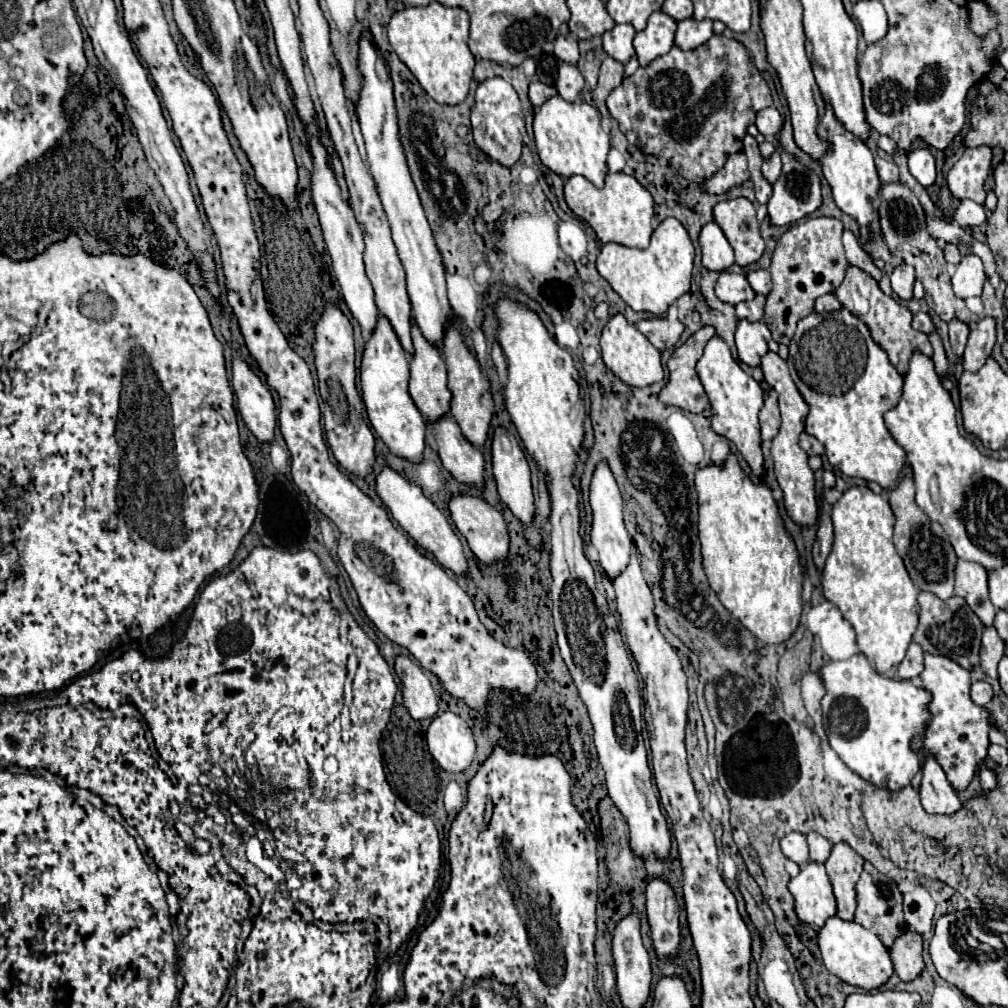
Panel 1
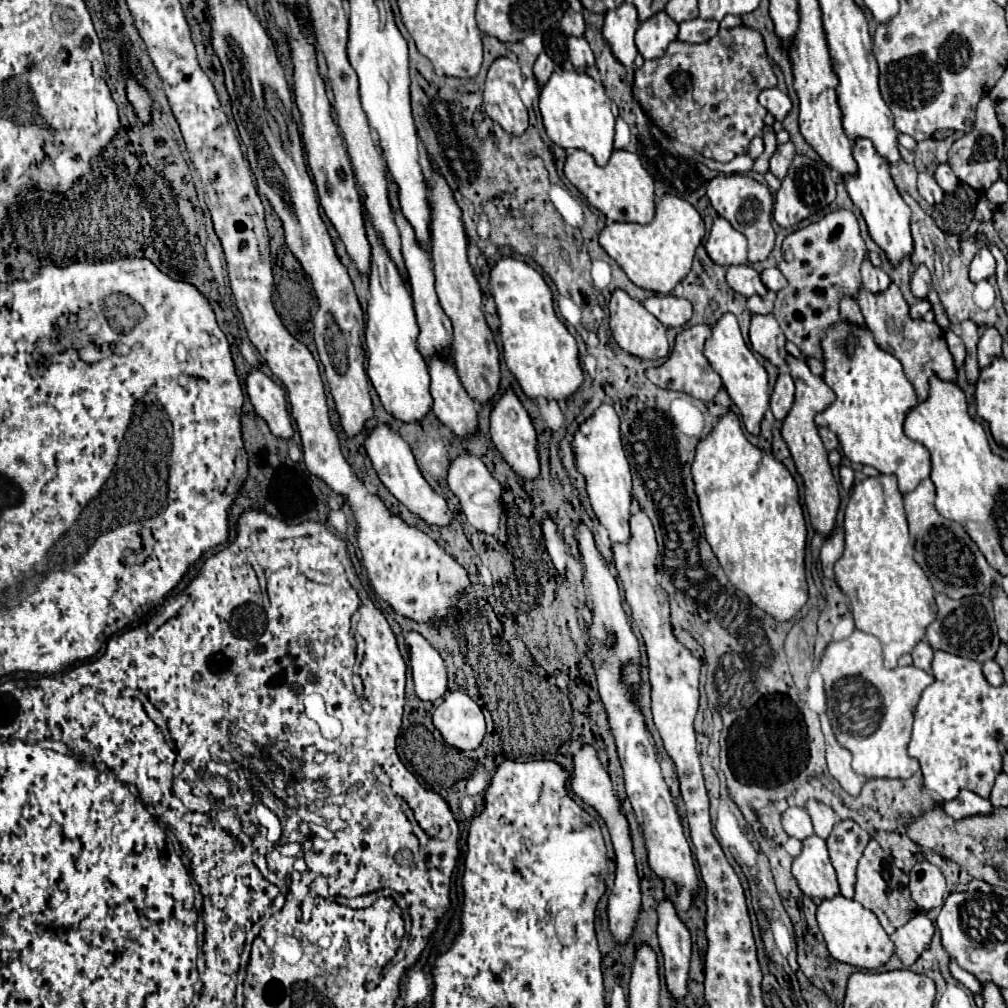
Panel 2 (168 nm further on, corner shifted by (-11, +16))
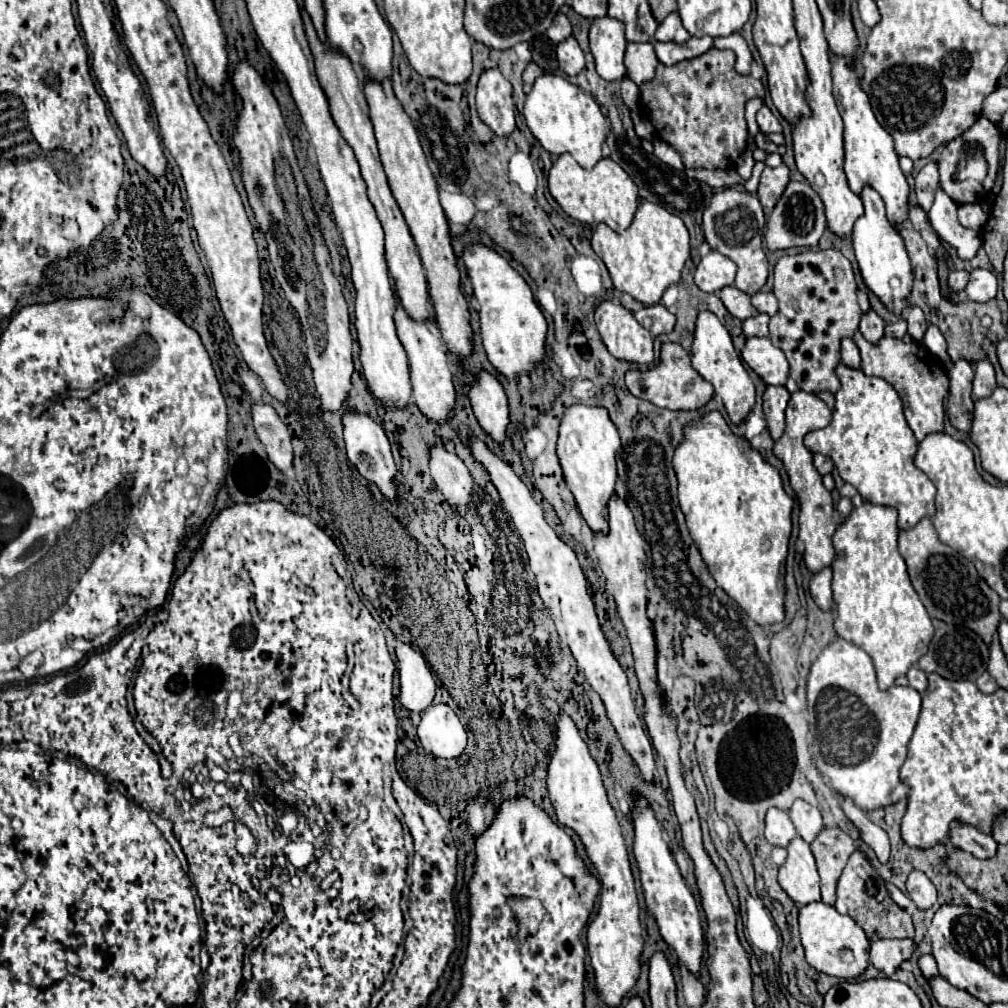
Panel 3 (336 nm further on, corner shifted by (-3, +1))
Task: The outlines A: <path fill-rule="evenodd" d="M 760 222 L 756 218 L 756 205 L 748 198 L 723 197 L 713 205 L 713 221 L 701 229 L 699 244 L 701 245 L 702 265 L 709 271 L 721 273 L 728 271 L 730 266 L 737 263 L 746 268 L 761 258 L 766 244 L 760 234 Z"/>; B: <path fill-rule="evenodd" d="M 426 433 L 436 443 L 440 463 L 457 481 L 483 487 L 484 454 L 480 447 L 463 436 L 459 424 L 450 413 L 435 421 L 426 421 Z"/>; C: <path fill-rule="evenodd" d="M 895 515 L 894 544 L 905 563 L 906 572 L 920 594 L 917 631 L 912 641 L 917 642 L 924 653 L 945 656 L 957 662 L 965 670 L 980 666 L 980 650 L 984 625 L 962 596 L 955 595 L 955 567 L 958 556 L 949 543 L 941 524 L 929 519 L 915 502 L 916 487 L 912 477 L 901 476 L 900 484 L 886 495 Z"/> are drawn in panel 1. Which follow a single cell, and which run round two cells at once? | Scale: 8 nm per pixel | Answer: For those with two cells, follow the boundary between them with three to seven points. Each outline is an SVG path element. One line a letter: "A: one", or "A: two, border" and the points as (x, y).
A: two, border (713, 221), (728, 241), (733, 251), (735, 262)
B: one
C: two, border (920, 592), (930, 591), (943, 600), (954, 595)

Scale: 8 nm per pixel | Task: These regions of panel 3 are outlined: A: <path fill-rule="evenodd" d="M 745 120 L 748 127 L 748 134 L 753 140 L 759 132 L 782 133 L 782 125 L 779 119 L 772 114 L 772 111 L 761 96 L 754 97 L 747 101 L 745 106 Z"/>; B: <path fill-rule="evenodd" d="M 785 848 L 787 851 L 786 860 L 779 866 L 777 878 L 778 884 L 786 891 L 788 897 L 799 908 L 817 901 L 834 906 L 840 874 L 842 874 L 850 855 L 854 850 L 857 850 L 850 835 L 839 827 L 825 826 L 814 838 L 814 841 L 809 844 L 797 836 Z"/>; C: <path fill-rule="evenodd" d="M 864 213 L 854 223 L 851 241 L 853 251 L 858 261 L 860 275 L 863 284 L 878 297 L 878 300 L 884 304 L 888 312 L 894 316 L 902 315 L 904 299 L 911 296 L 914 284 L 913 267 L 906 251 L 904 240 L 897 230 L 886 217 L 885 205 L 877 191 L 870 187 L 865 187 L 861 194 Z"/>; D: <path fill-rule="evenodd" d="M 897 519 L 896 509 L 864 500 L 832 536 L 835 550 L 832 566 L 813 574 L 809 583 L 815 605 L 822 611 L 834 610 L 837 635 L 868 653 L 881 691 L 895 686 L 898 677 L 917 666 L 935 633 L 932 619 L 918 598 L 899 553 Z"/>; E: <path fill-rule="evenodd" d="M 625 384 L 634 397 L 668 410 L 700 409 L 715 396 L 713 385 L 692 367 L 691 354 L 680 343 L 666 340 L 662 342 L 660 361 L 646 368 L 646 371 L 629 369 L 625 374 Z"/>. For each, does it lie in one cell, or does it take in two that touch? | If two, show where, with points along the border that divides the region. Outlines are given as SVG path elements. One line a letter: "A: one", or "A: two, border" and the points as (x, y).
A: two, border (765, 104), (755, 113), (755, 120), (759, 131)
B: two, border (809, 843), (819, 877), (821, 900)
C: one
D: two, border (831, 567), (830, 587), (834, 609)
E: one

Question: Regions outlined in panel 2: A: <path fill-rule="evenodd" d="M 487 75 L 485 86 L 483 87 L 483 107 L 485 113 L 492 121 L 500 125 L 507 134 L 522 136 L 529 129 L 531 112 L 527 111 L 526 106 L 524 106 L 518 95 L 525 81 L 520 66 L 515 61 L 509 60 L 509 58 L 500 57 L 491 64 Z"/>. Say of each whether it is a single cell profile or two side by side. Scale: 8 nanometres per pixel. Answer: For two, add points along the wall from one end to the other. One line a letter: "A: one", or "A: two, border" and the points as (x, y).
A: one

